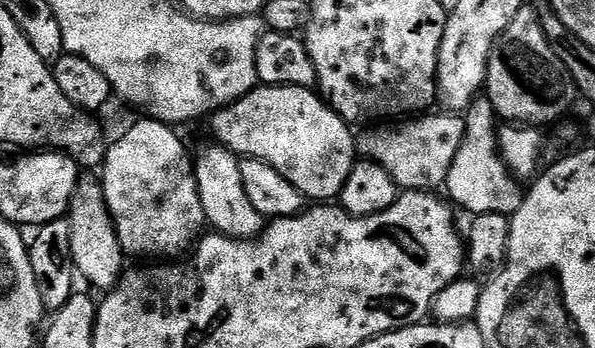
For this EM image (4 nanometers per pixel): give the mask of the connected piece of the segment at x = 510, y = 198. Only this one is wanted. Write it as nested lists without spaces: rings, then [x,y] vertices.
[[[476,100],[470,110],[466,111],[465,136],[461,148],[457,148],[457,156],[449,168],[445,194],[456,207],[468,210],[468,215],[476,214],[516,214],[523,203],[524,187],[517,181],[514,174],[503,163],[499,153],[497,137],[497,115],[491,108],[490,102]]]

